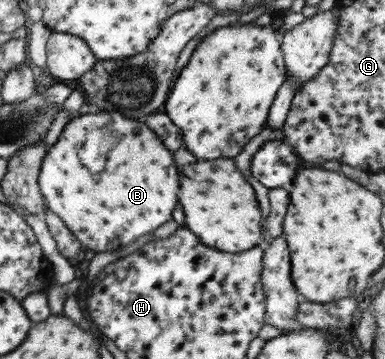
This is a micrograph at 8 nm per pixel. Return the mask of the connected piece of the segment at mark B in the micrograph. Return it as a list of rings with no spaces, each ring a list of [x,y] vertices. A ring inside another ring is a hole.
[[[98,112],[82,114],[67,122],[43,156],[37,185],[45,208],[58,215],[81,246],[97,253],[127,245],[170,220],[176,204],[178,170],[174,168],[172,154],[142,122],[128,120],[118,112]]]

